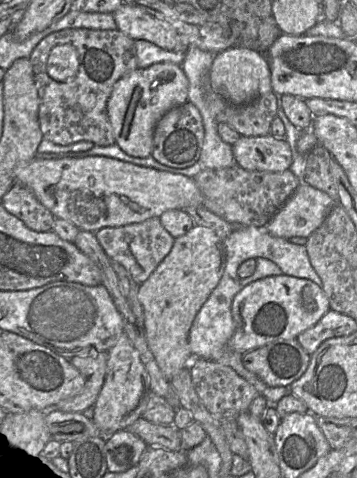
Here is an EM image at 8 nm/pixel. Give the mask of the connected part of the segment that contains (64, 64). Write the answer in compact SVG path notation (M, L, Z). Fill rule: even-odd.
M71 44L55 46L47 61L48 75L57 82L67 82L76 76L79 69L78 52Z

